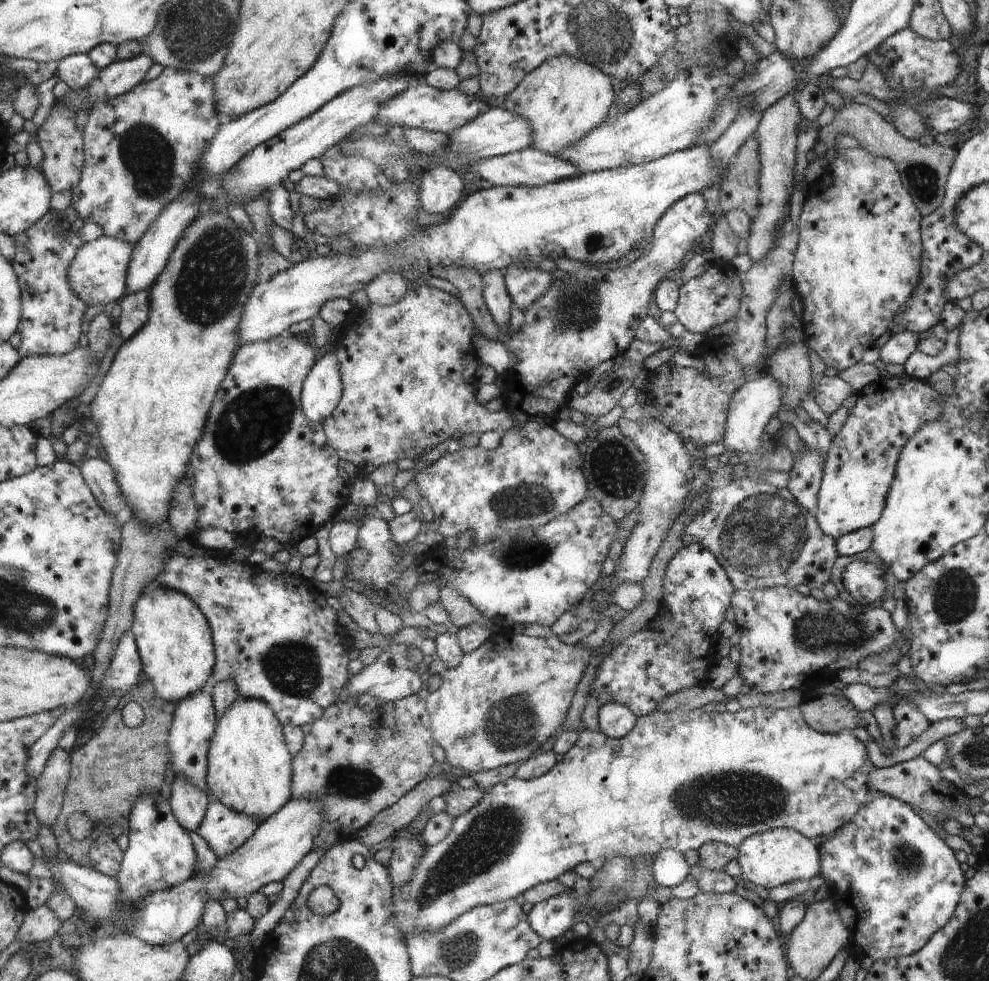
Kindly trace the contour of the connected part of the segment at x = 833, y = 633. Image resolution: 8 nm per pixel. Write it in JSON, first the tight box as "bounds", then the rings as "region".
{"bounds":[731,587,902,694],"region":[[[777,587],[753,592],[736,589],[731,597],[731,607],[736,615],[735,625],[740,630],[740,662],[737,672],[754,692],[776,694],[786,690],[802,690],[813,685],[835,680],[845,669],[859,669],[860,662],[870,656],[889,652],[902,636],[894,625],[892,616],[880,605],[854,604],[841,600],[816,600],[803,596],[795,589]]]}

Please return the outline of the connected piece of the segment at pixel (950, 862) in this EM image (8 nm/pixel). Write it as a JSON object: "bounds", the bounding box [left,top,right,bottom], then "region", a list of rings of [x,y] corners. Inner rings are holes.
{"bounds":[819,795,965,960],"region":[[[889,795],[862,806],[855,818],[827,839],[819,850],[820,874],[830,886],[830,898],[836,905],[838,917],[850,930],[848,950],[860,959],[898,960],[914,955],[950,920],[965,887],[964,874],[948,844],[940,840],[908,804]]]}

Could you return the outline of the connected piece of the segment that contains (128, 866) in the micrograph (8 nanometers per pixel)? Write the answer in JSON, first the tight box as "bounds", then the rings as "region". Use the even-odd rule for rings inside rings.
{"bounds":[119,795,198,907],"region":[[[160,795],[140,798],[131,819],[131,843],[119,880],[125,890],[123,901],[133,907],[154,891],[185,884],[198,874],[198,850],[192,834],[174,815],[172,804]]]}

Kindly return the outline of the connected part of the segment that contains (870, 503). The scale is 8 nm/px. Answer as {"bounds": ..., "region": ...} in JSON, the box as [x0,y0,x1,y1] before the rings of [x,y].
{"bounds":[814,375,943,540],"region":[[[885,375],[880,380],[868,384],[858,393],[856,404],[848,410],[848,419],[842,430],[832,438],[829,452],[825,455],[823,478],[819,487],[817,508],[814,517],[826,534],[837,540],[843,535],[871,528],[884,511],[897,463],[902,448],[908,440],[921,429],[936,423],[943,414],[941,394],[928,380],[901,376]]]}

